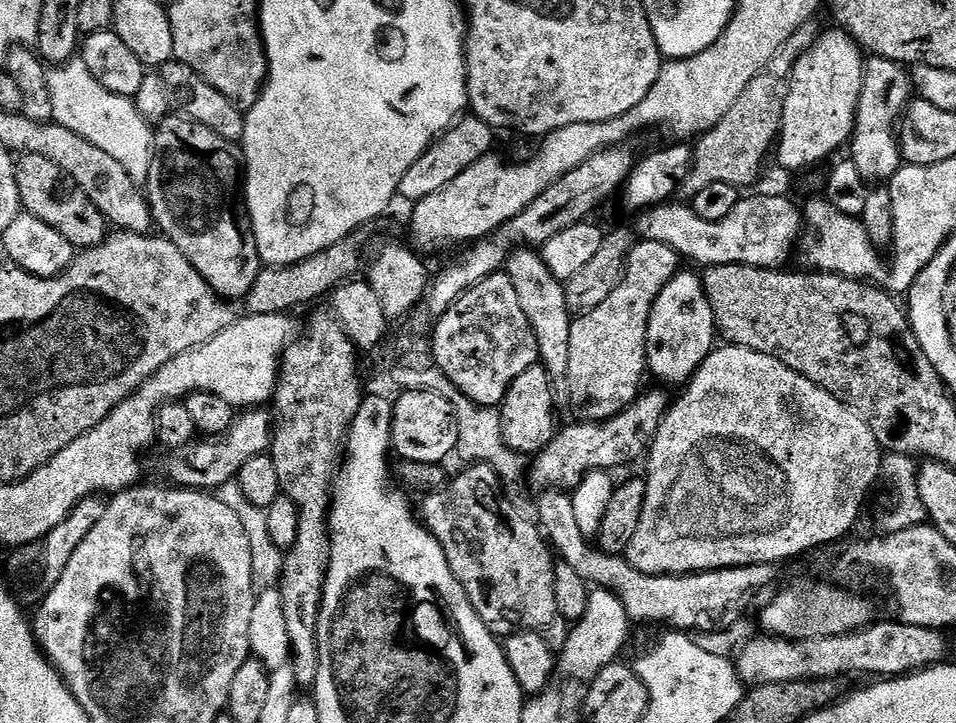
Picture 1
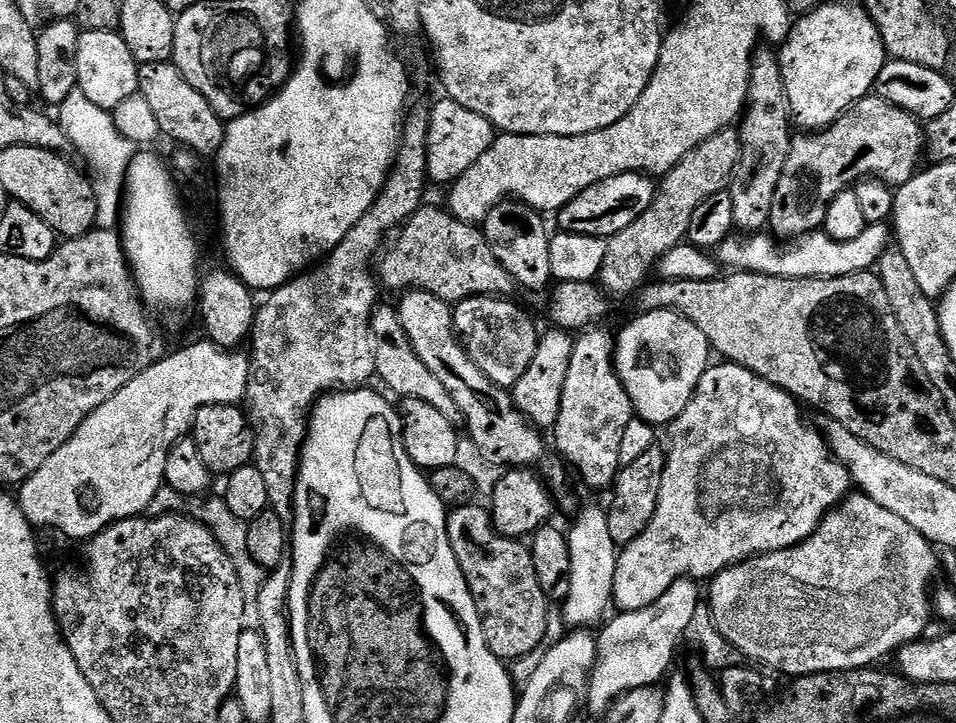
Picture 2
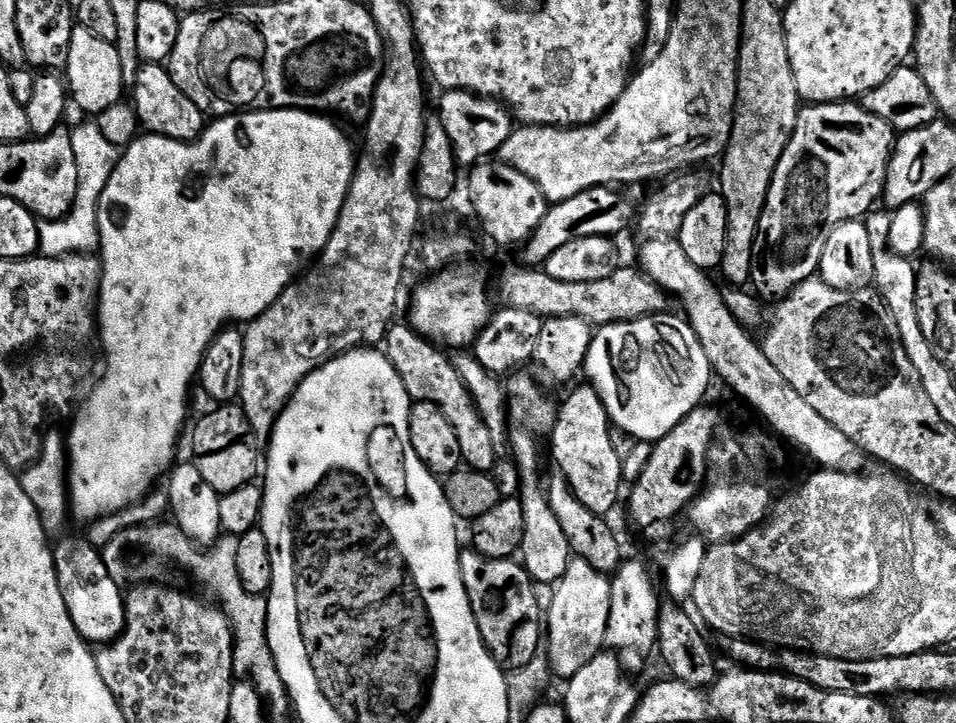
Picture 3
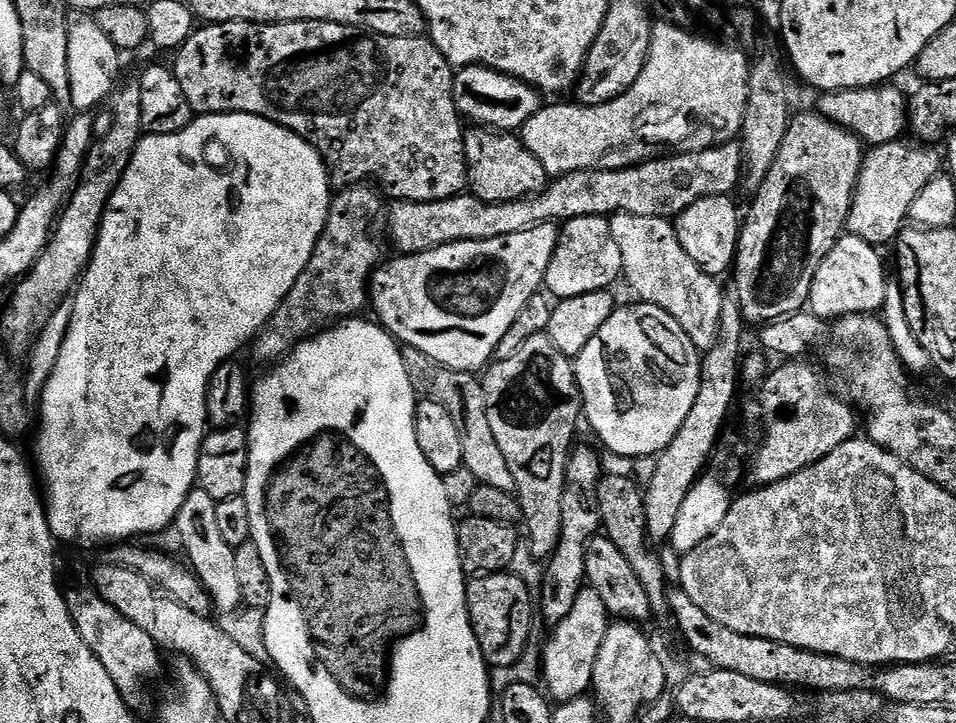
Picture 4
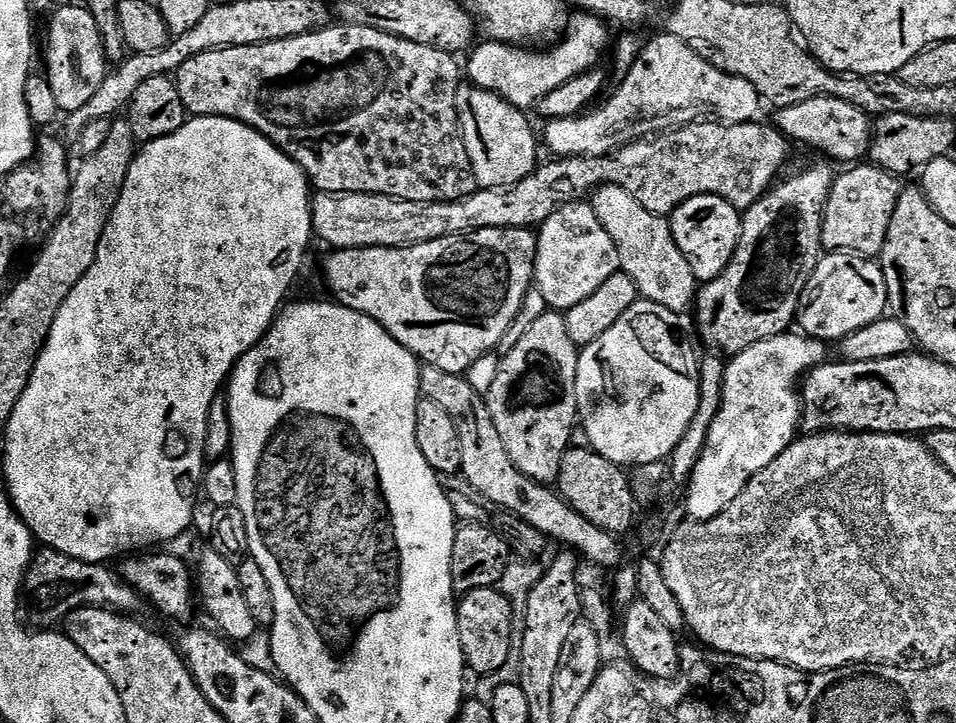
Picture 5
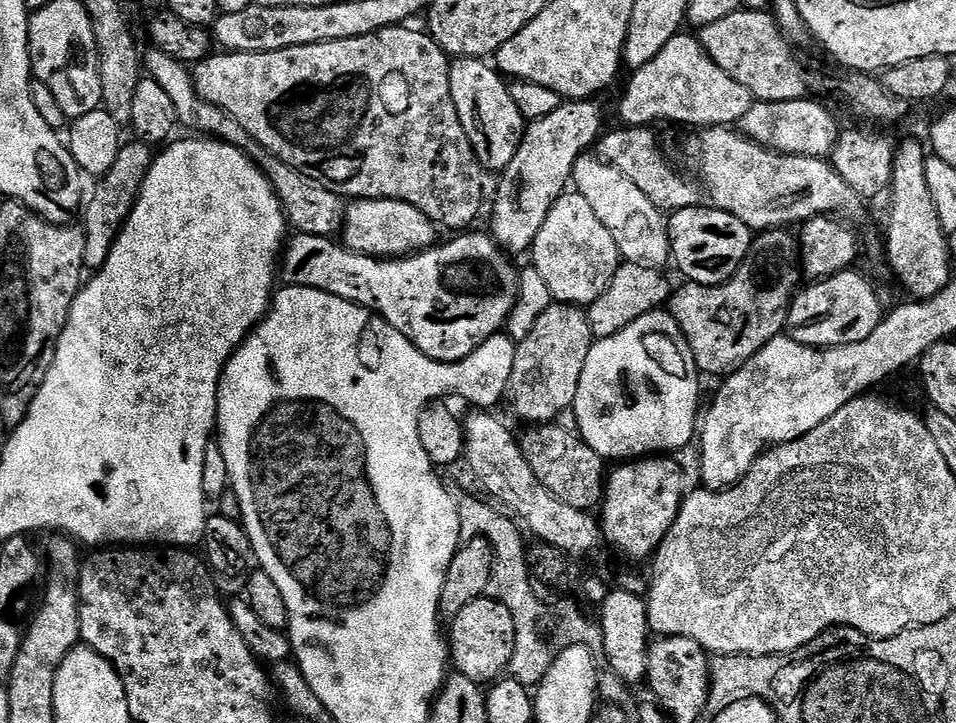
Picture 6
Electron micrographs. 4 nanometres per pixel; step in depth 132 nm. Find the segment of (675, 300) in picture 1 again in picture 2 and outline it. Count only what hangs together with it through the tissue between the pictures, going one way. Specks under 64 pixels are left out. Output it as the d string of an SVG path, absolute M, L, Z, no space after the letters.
M668 308L641 311L614 340L614 363L632 399L635 415L648 424L667 426L690 402L702 374L710 367L706 334L682 314Z

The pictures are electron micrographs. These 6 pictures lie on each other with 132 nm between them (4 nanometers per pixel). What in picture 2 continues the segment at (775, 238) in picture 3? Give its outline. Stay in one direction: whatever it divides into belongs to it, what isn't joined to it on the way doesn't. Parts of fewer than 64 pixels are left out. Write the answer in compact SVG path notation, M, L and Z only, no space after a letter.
M869 94L841 112L827 128L801 135L804 136L801 140L800 137L793 139L792 149L788 151L788 157L782 166L782 176L778 178L778 190L774 190L767 227L773 228L771 231L777 237L799 238L807 232L823 229L828 207L834 202L836 195L849 186L865 178L875 178L889 186L910 182L910 178L921 167L920 152L922 156L926 148L926 132L919 122L921 123L913 113L886 102L881 96Z

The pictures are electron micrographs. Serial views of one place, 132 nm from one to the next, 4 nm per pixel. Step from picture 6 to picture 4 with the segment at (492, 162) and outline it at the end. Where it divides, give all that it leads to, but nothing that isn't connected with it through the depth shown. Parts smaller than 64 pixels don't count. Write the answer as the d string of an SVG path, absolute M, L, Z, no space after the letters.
M472 126L464 134L464 153L471 195L491 204L505 204L535 196L537 192L543 192L549 183L548 171L538 158L534 158L534 154L530 154L519 135Z

